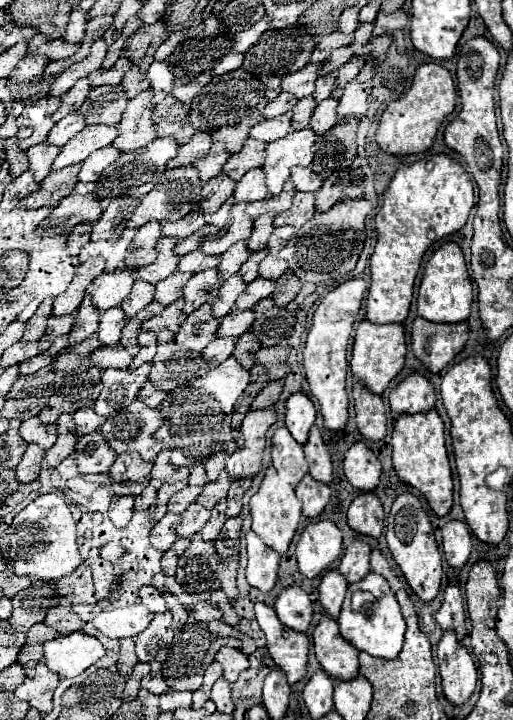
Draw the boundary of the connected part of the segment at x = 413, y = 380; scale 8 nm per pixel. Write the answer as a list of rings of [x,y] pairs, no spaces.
[[[409,375],[401,381],[389,395],[389,405],[393,413],[393,421],[399,419],[403,413],[427,413],[435,407],[437,395],[433,385],[423,375]]]

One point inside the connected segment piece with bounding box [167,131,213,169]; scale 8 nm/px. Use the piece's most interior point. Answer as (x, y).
(199, 147)

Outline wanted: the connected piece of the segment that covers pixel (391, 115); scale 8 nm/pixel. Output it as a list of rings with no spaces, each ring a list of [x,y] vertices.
[[[435,61],[419,65],[409,93],[399,101],[389,103],[389,107],[381,115],[377,129],[379,147],[395,157],[425,153],[433,145],[441,123],[455,111],[455,103],[457,103],[457,89],[451,73]]]

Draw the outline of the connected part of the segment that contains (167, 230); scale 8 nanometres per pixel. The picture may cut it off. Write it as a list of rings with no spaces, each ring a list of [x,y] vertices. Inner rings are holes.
[[[195,209],[195,211],[191,211],[189,215],[185,215],[183,219],[175,221],[175,223],[167,223],[167,225],[163,227],[163,235],[165,235],[165,237],[173,235],[173,237],[177,237],[177,239],[185,239],[185,237],[193,235],[197,229],[201,229],[203,225],[205,225],[203,213],[201,213],[201,209]]]

